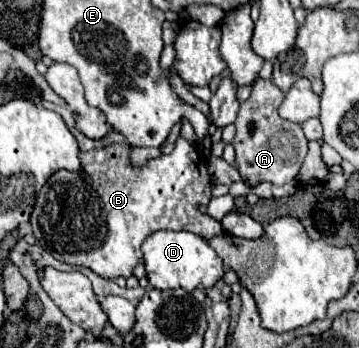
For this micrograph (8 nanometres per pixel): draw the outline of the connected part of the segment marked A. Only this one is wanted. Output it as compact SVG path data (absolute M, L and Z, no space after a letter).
M257 79L251 89L251 97L241 103L241 109L235 119L237 135L233 147L239 161L239 173L247 179L249 185L259 181L269 181L273 185L285 185L293 181L303 165L307 153L307 139L301 131L301 125L285 121L279 117L277 107L283 101L283 91L271 79Z

